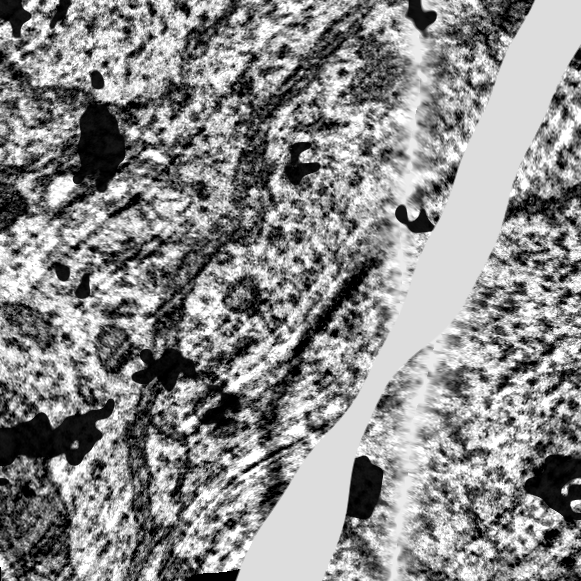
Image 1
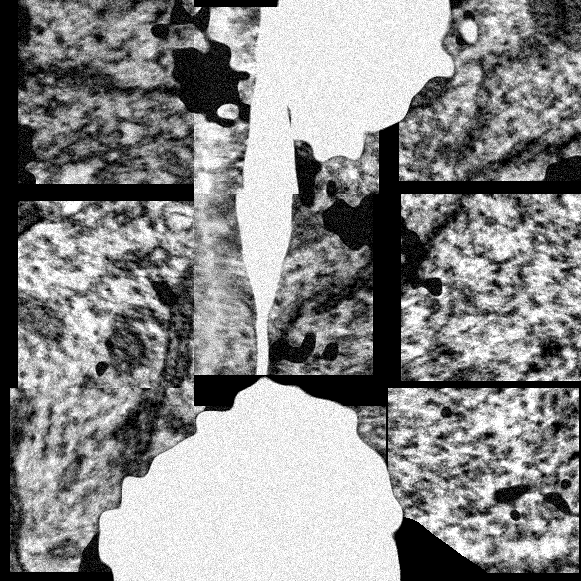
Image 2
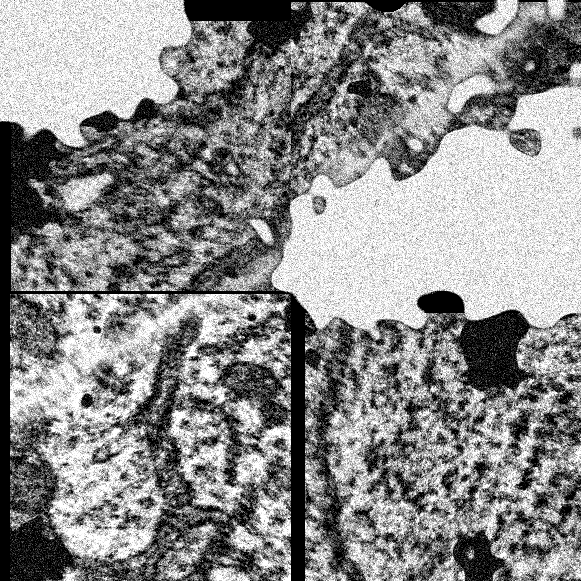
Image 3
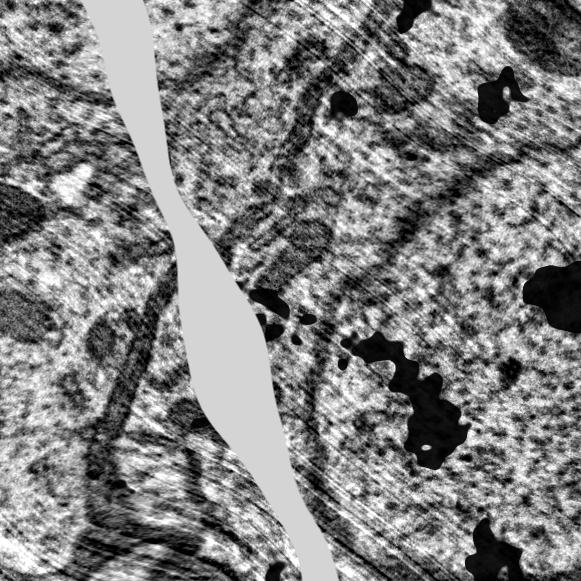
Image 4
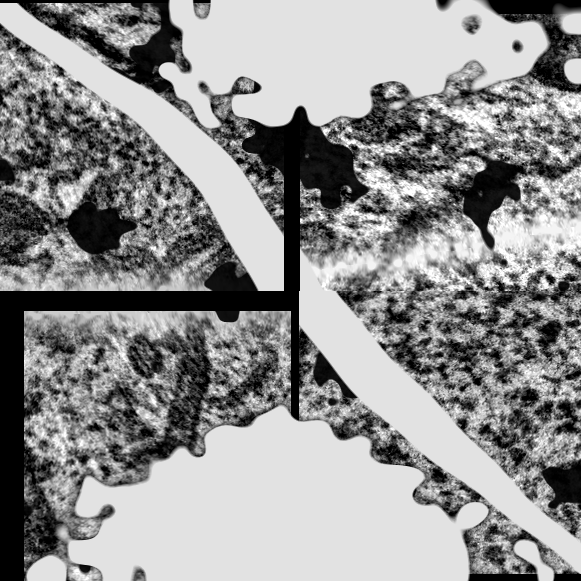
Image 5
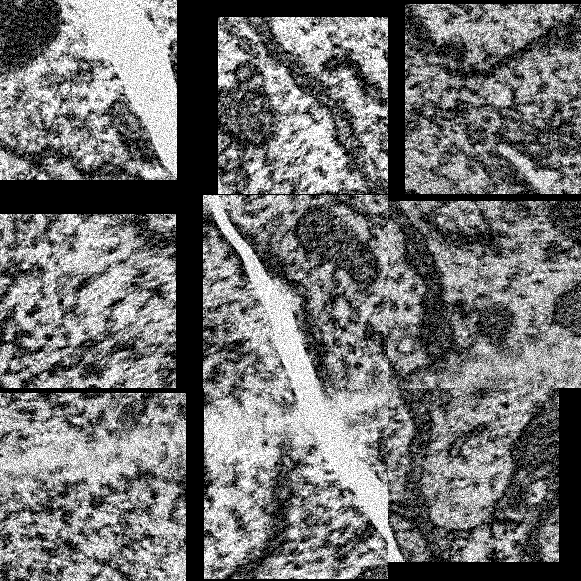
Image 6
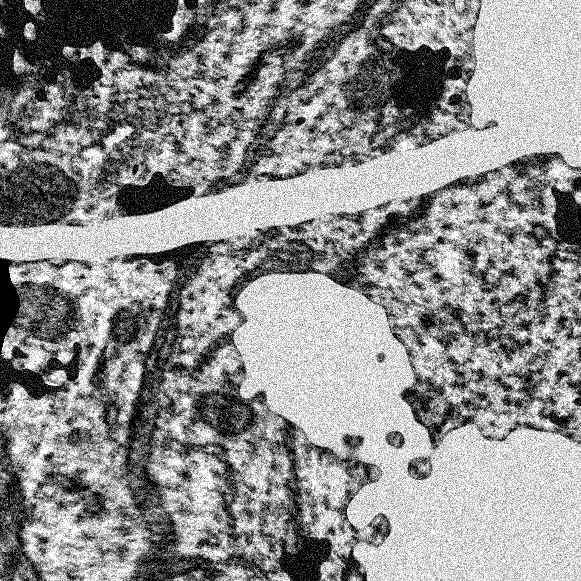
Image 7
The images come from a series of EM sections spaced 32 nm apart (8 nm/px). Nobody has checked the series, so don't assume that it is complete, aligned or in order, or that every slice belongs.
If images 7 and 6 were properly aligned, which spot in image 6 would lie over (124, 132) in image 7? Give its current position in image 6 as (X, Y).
(508, 152)

